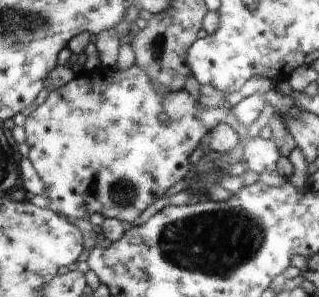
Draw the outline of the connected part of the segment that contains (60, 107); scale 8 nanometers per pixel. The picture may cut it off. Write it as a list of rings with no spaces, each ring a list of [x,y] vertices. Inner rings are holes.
[[[136,63],[126,70],[103,68],[82,71],[60,88],[41,97],[38,106],[26,117],[23,128],[25,143],[29,146],[28,160],[36,169],[45,188],[47,207],[69,223],[89,220],[95,212],[105,219],[116,219],[132,224],[148,206],[162,197],[176,182],[184,179],[192,164],[191,155],[204,136],[218,123],[229,124],[239,132],[243,143],[241,168],[261,172],[276,170],[276,162],[282,156],[272,139],[260,135],[248,135],[248,127],[242,129],[230,109],[204,108],[186,89],[159,89],[153,80]]]

